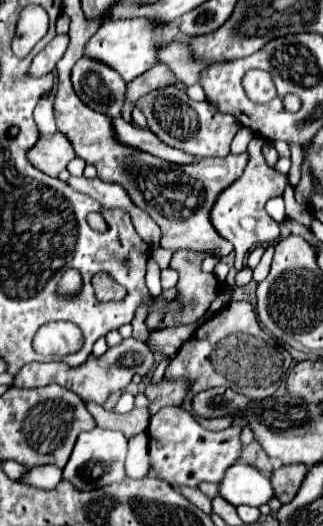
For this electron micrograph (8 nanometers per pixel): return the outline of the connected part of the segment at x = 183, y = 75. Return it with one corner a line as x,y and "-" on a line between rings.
172,42
172,46
158,48
158,60
168,64
172,68
174,76
178,76
178,82
182,82
186,86
198,84
198,72
202,72
202,68
206,68
206,64
198,64
190,58
190,50
182,42

